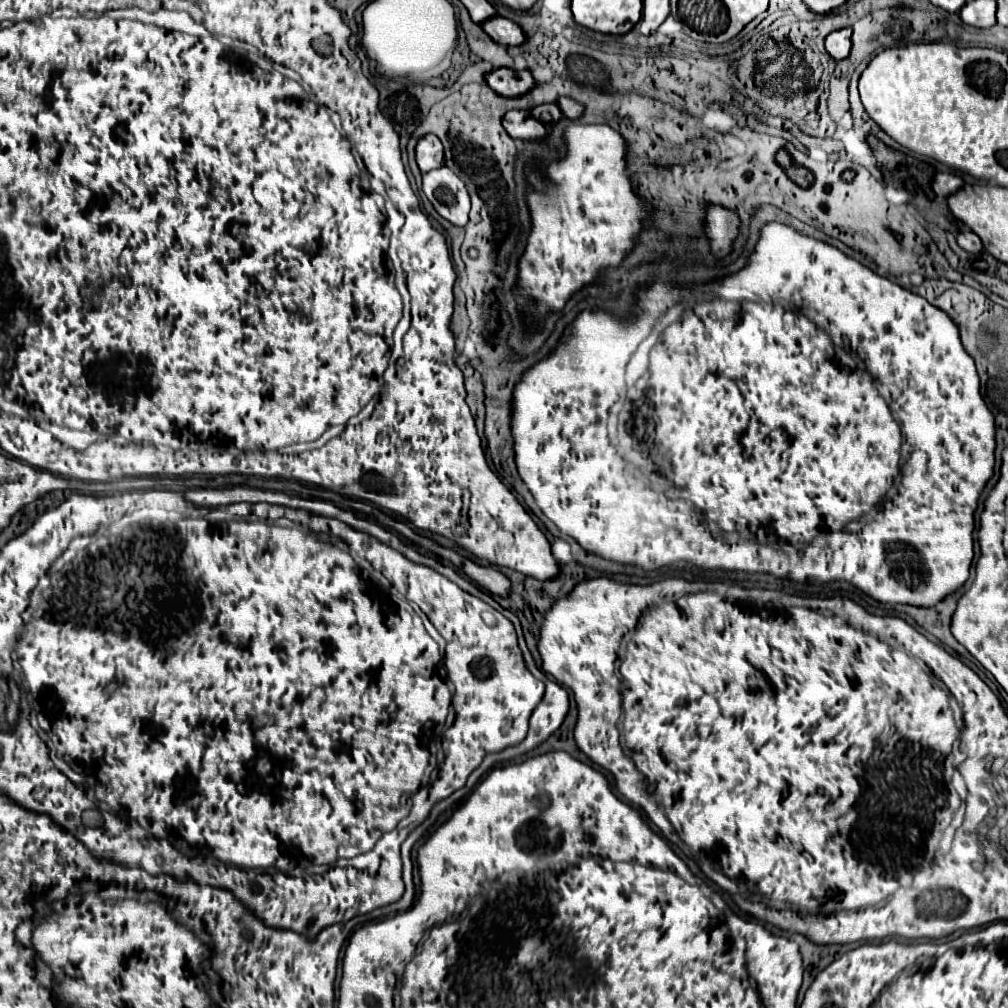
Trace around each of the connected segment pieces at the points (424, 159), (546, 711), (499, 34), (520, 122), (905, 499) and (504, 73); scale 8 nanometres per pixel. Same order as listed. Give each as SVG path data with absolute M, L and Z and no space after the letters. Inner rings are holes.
M424 135L416 145L416 163L422 173L438 169L444 165L442 143L436 135Z
M544 679L544 685L546 685L546 691L544 691L544 697L542 697L542 701L538 703L538 707L534 709L534 713L532 713L532 717L530 717L530 729L528 729L528 735L526 735L526 739L522 741L522 743L518 743L518 745L514 745L514 747L508 747L508 749L504 749L504 751L500 751L500 753L490 753L490 755L486 755L484 757L484 761L480 764L480 766L475 769L470 776L468 777L468 783L460 789L460 791L456 791L454 795L449 796L448 798L437 803L429 817L410 833L410 837L404 841L401 846L401 859L403 863L403 871L402 878L405 884L405 892L402 895L402 899L395 903L395 909L398 912L405 911L412 905L412 899L414 899L414 884L413 884L413 875L412 868L413 863L410 858L410 853L412 848L414 847L414 843L417 843L420 840L426 831L434 825L434 822L438 819L440 813L443 813L449 808L454 808L461 802L472 789L478 784L478 780L481 777L484 777L490 769L492 769L492 763L502 763L502 761L508 761L508 759L514 759L514 757L518 757L518 755L524 755L524 753L528 753L528 751L532 751L536 745L540 745L542 741L546 741L560 725L562 725L562 721L564 721L564 717L566 717L566 713L568 713L568 693L566 693L566 689L562 687L562 685L558 685L556 681L552 681L552 679Z
M490 17L486 23L480 23L480 27L500 45L520 45L524 43L522 29L504 17Z
M508 111L502 117L502 125L512 139L534 141L534 139L544 139L548 133L546 127L530 115L530 111Z
M768 223L766 227L762 227L762 231L760 231L760 241L758 241L756 251L754 251L754 255L750 257L748 265L746 265L740 273L736 273L736 275L728 277L726 281L720 281L720 283L709 283L703 287L680 287L680 291L676 291L676 289L672 291L672 287L668 287L668 285L664 285L664 283L654 283L654 285L650 285L648 289L644 289L644 293L642 293L640 297L642 297L642 303L640 303L640 307L638 307L638 319L636 319L634 323L628 323L628 321L618 321L618 319L614 319L614 317L610 317L610 315L606 315L606 313L602 313L602 311L598 311L598 313L596 313L596 311L582 311L582 313L574 319L574 323L566 329L564 337L560 339L560 343L558 343L558 347L556 347L556 351L554 351L554 353L550 353L550 357L546 357L544 361L536 363L532 369L528 369L528 371L524 373L522 381L514 387L512 437L514 437L514 451L516 451L516 465L518 465L518 473L520 473L522 481L526 483L526 487L532 491L532 495L534 495L534 499L536 499L538 507L544 511L544 515L546 515L546 517L550 517L550 519L558 525L558 529L560 529L564 535L574 537L574 539L576 539L576 541L578 541L584 549L588 549L588 551L592 551L592 553L596 553L596 555L600 555L600 557L604 557L604 559L612 559L612 561L618 561L618 563L632 563L632 565L640 565L642 569L648 569L648 571L650 571L650 569L658 569L658 567L662 567L662 565L676 563L676 561L692 561L692 563L696 563L696 565L700 565L700 567L708 567L708 569L722 567L722 569L742 569L742 571L750 571L750 573L764 571L764 573L770 573L770 575L776 575L776 577L790 577L790 579L794 579L794 581L806 581L806 579L808 579L808 581L818 581L818 583L826 583L826 581L850 581L852 585L856 585L858 589L862 589L864 593L868 593L870 597L874 597L874 599L876 599L876 601L880 601L880 603L910 603L910 605L918 605L918 607L930 607L930 605L938 603L944 595L948 595L948 593L952 593L954 589L958 589L958 587L960 587L960 585L968 579L968 575L970 575L970 565L972 565L972 559L974 559L974 541L972 541L972 531L974 531L974 509L976 509L976 505L978 505L980 491L984 489L986 481L988 481L988 479L992 477L992 473L994 473L994 447L996 447L996 441L994 441L994 415L990 413L990 409L986 407L984 399L980 397L978 373L976 373L976 367L974 367L972 357L964 351L964 347L962 347L962 343L960 343L958 327L952 323L952 319L950 319L944 311L936 309L934 305L930 305L930 303L928 303L926 299L922 299L920 295L914 295L912 291L902 289L900 285L896 285L896 283L892 283L892 281L888 281L888 279L884 279L884 277L876 275L874 271L866 269L866 267L864 267L864 265L860 265L858 261L854 261L854 259L846 257L846 255L844 255L842 251L838 251L836 247L830 247L830 245L826 245L826 243L822 243L822 241L816 241L816 239L812 239L812 237L800 235L800 233L798 233L798 231L794 231L792 227L788 227L788 225L780 225L780 223ZM709 293L713 293L713 296L720 295L725 299L731 299L735 302L724 301L724 299L720 299L720 296L710 300L706 298ZM774 297L784 297L786 301L782 301L782 305L778 303L776 304ZM754 299L766 299L766 303L775 303L775 305L773 307L772 305L762 307L762 303L754 303ZM806 307L808 307L808 309L816 309L820 315L826 315L826 330L816 331L816 327L814 327L808 319L804 319L804 315L800 313L800 309L806 309ZM834 345L836 347L844 347L844 345L846 345L852 353L856 353L858 357L862 357L862 361L866 361L866 369L872 373L872 377L874 377L874 379L872 379L866 371L858 371L858 369L856 369L856 361L854 361L854 357L852 357L852 355L848 355L848 353L846 353L846 351L842 351L842 349L834 349ZM874 381L878 381L878 383L880 383L878 385L878 391L887 402L890 402L892 413L894 413L894 417L896 417L896 421L898 421L900 425L894 421L894 417L892 417L892 413L888 411L888 405L884 403L884 399L876 395L876 383L874 383ZM619 423L622 423L622 425L626 427L626 433L628 433L630 437L636 437L636 441L640 443L640 451L642 451L642 453L646 453L652 461L654 461L656 457L660 457L660 473L670 475L670 473L672 473L672 469L676 469L676 473L680 473L680 481L684 481L684 487L682 487L680 491L682 491L682 495L686 495L686 497L682 497L682 499L690 499L690 501L696 505L696 511L698 511L696 515L698 515L698 519L696 519L696 515L694 515L694 519L690 519L690 505L682 503L682 499L678 499L678 503L676 503L674 499L668 499L665 495L668 490L674 490L671 488L671 482L660 478L655 482L655 484L652 485L649 479L642 481L642 479L638 479L638 477L634 477L634 475L630 475L630 473L626 471L626 463L624 463L624 459L616 453L616 449L614 449L615 446L610 443L610 439L616 437L617 435ZM900 427L902 427L902 433L904 433L904 437L906 437L906 443L904 443L904 447L902 447L902 459L900 459L900 445L902 445L902 433L900 433ZM898 471L900 471L900 475L898 475L898 479L894 481L896 495L894 495L894 497L886 497L886 495L888 495L888 491L890 491L890 487L892 487L892 479L894 479L894 475L896 475ZM708 521L718 523L718 529L720 529L722 533L738 533L738 535L740 535L740 537L744 537L746 541L740 541L740 543L738 543L738 541L736 541L736 543L730 543L730 541L726 541L726 539L722 537L722 533L720 533L716 527L714 527L714 529L710 529L710 531L706 531Z
M494 69L484 75L486 85L502 97L518 97L528 93L534 87L534 79L530 71L512 71L512 69Z

